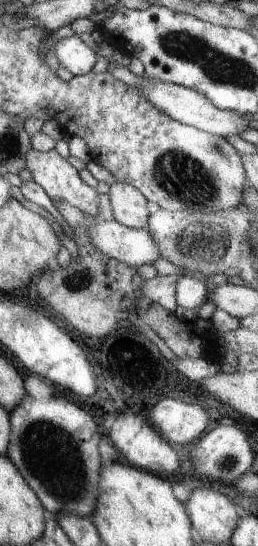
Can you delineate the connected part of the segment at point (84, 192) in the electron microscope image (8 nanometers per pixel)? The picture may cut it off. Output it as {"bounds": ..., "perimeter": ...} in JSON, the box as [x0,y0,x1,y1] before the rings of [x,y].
{"bounds":[26,148,99,217],"perimeter":[[[54,148],[49,152],[29,149],[26,154],[26,168],[33,175],[33,180],[45,190],[53,202],[67,203],[82,210],[86,215],[99,217],[97,209],[98,193],[94,188],[85,184],[85,181],[80,177],[79,171],[69,161],[61,157]]]}

